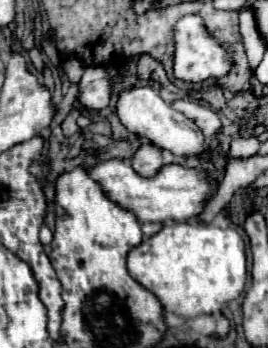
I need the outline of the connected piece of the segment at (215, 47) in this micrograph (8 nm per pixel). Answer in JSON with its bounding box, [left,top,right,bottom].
[174,16,234,82]

